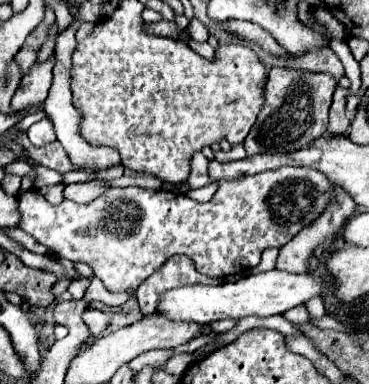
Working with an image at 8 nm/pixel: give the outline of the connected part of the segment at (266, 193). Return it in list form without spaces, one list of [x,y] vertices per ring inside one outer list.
[[[280,167],[276,171],[264,171],[236,181],[220,181],[220,189],[208,203],[198,203],[178,191],[152,191],[142,187],[114,187],[86,205],[78,205],[70,199],[64,199],[60,205],[50,205],[34,189],[18,197],[22,213],[20,229],[30,233],[52,253],[74,263],[80,261],[90,265],[94,275],[100,277],[106,289],[112,293],[138,289],[140,283],[144,283],[174,255],[190,257],[196,271],[204,273],[206,277],[246,273],[260,263],[264,249],[284,247],[284,243],[288,243],[288,239],[292,239],[302,227],[312,223],[332,199],[334,195],[328,177],[308,167]]]

